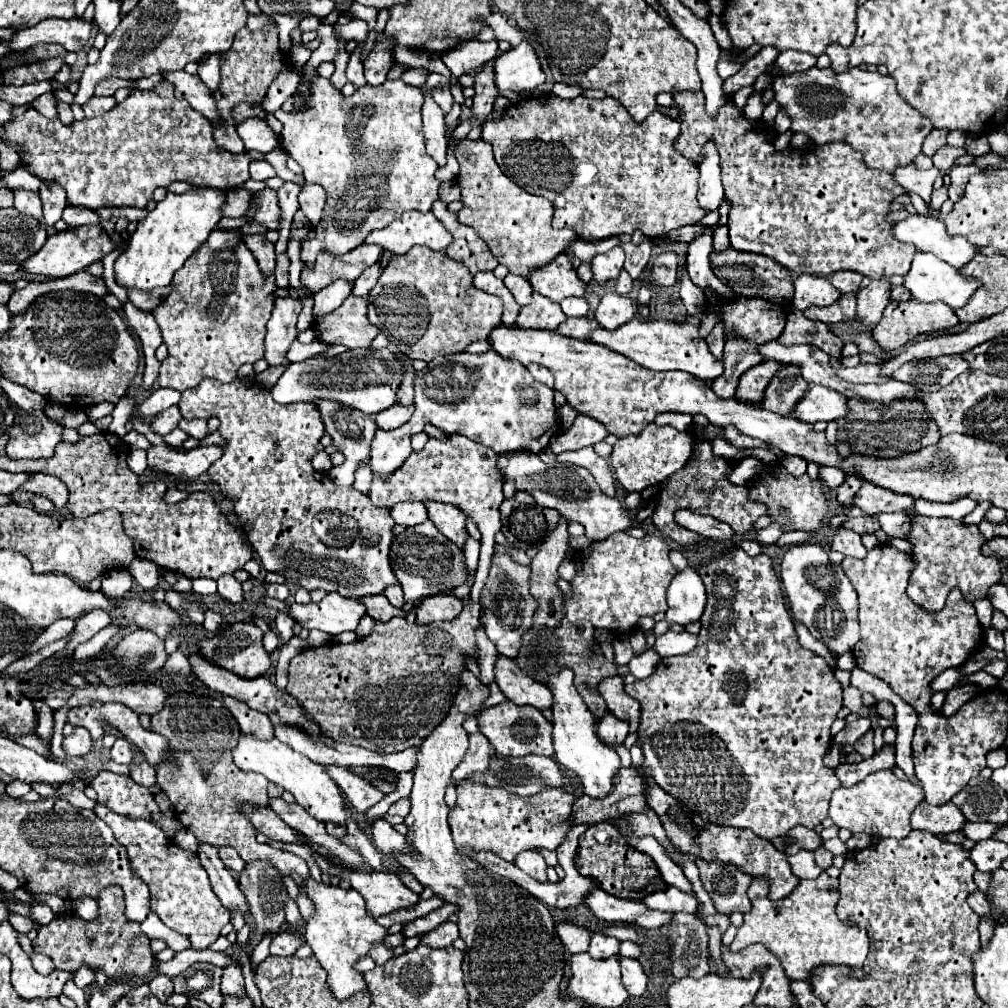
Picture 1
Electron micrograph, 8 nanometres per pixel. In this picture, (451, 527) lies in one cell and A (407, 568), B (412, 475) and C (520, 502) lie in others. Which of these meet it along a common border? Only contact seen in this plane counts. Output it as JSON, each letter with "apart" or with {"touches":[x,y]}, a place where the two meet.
{"A":{"touches":[443,534]},"B":{"touches":[447,503]},"C":"apart"}

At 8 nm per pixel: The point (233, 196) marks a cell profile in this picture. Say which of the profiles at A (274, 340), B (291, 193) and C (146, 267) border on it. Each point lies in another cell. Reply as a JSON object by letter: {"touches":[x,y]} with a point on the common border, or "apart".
{"A":"apart","B":"apart","C":{"touches":[222,204]}}

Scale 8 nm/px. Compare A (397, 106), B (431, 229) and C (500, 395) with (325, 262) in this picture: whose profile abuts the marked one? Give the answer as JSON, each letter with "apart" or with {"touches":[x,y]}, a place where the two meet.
{"A":{"touches":[333,253]},"B":{"touches":[379,245]},"C":"apart"}

